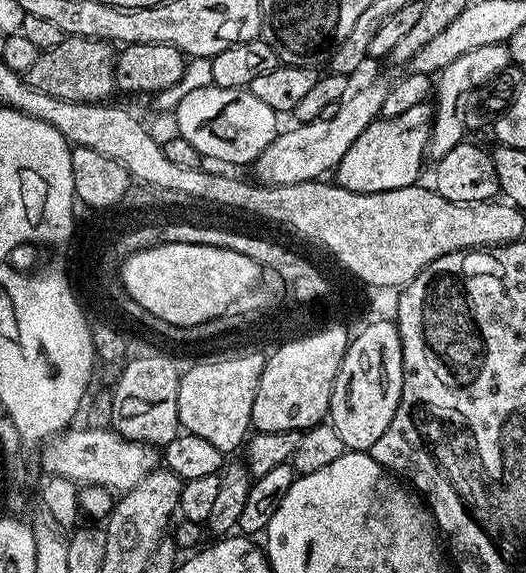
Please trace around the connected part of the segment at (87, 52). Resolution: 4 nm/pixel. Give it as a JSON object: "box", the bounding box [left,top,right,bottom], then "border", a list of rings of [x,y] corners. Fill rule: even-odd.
{"box":[28,37,116,104],"border":[[[65,37],[58,48],[42,50],[38,60],[29,68],[28,83],[46,96],[54,96],[63,102],[90,102],[100,104],[116,84],[116,54],[106,42],[89,38]]]}

